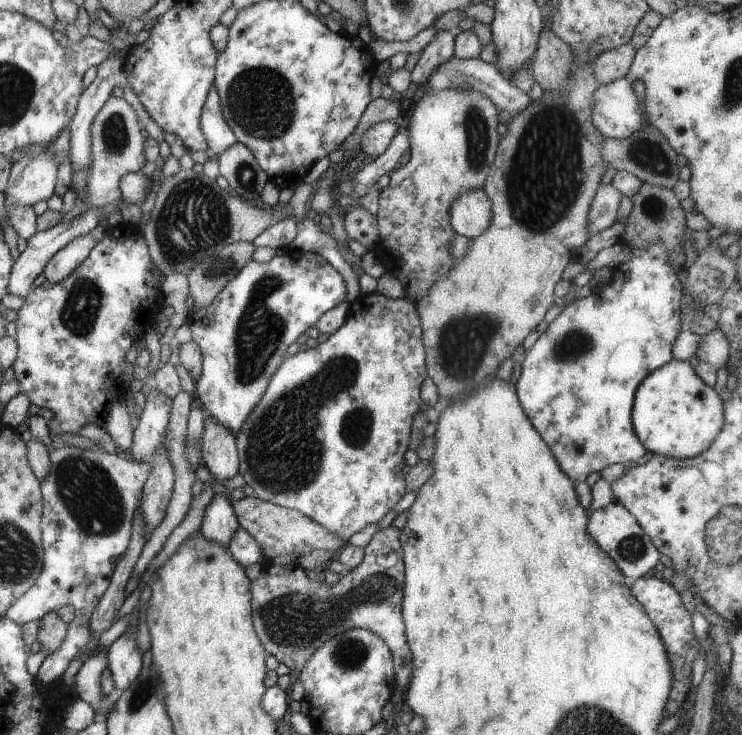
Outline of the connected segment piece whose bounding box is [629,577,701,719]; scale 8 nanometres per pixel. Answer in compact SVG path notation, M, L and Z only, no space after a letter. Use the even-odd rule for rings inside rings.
M639 577L630 581L629 586L632 596L643 606L649 620L652 620L655 630L658 631L663 646L665 646L665 654L667 654L669 668L671 668L672 685L667 695L665 708L663 708L663 719L669 718L681 707L686 694L690 690L691 664L695 657L700 656L701 652L693 631L691 631L690 613L683 607L674 581L665 583L663 579L657 579L656 577Z

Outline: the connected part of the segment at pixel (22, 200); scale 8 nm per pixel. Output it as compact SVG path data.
M37 154L23 156L10 165L7 188L3 190L3 208L13 206L33 206L39 200L48 199L53 194L58 160L54 155Z

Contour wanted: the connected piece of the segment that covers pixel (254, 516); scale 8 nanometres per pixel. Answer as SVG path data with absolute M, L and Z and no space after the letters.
M244 497L232 502L232 508L238 525L254 538L265 564L271 562L275 556L286 554L307 555L317 550L338 553L346 544L294 509L285 509L256 497Z

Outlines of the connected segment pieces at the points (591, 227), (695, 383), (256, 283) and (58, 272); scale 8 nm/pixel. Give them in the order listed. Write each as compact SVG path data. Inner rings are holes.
M611 183L605 184L605 186L601 184L597 187L597 192L593 196L589 212L587 212L587 236L589 238L616 221L621 197Z
M671 359L650 372L637 386L631 407L633 432L654 455L688 459L707 450L723 426L723 401L695 374L687 360Z
M285 250L284 254L273 256L269 262L257 263L251 259L227 282L226 286L209 302L208 306L194 307L191 314L186 317L186 324L191 329L192 341L197 344L200 354L202 355L202 364L200 367L199 379L194 383L194 400L195 404L204 408L213 418L223 427L226 427L231 433L236 433L241 429L244 419L249 415L253 406L261 399L263 392L266 390L266 384L270 377L275 373L279 364L284 360L287 347L295 343L297 338L309 327L313 327L321 314L334 308L337 304L346 301L346 280L344 280L337 270L334 270L320 255L314 253L304 254L302 251Z
M89 233L73 238L69 244L57 250L45 264L42 270L45 280L51 284L61 282L79 266L80 262L85 260L95 244L95 238Z

